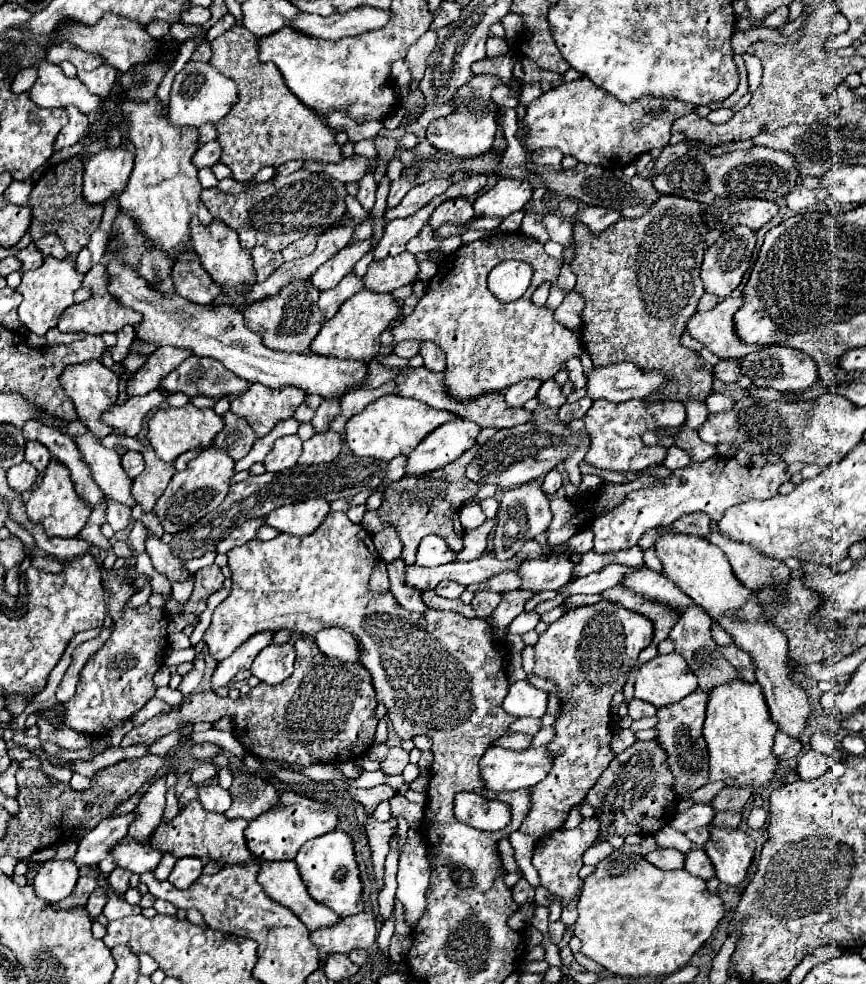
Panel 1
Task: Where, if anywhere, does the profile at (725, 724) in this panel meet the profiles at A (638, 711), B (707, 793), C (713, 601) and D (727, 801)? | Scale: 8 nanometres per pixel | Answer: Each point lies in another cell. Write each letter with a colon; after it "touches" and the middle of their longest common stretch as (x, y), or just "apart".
A: apart
B: touches (718, 781)
C: touches (767, 705)
D: touches (739, 787)

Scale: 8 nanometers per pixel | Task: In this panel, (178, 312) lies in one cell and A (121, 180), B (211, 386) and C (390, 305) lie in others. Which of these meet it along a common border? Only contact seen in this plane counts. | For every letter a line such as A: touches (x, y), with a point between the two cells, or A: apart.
A: apart
B: touches (224, 366)
C: touches (339, 357)

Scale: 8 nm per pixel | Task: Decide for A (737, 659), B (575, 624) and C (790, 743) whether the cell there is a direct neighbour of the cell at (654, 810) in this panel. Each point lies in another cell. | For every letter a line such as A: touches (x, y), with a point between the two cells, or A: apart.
A: apart
B: touches (598, 777)
C: apart

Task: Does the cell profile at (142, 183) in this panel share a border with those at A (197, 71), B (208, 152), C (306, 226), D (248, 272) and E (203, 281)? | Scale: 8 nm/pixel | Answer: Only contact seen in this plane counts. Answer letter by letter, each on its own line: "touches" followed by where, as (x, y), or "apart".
A: touches (174, 123)
B: touches (193, 156)
C: touches (204, 204)
D: touches (189, 228)
E: touches (183, 254)

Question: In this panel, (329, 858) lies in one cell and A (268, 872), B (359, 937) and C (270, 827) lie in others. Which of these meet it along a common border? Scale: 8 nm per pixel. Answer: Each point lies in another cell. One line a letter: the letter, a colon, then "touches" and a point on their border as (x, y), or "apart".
A: touches (311, 895)
B: touches (353, 914)
C: touches (312, 839)

